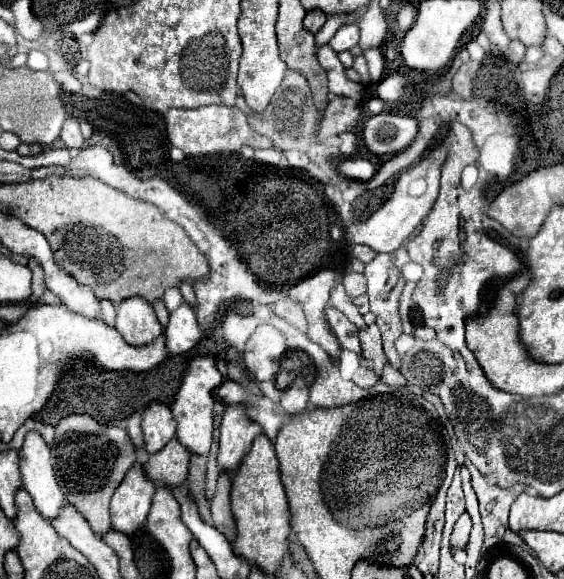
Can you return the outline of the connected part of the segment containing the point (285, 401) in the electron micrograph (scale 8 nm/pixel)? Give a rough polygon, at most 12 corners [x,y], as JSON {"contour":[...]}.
{"contour":[[290,385],[280,405],[288,415],[302,413],[308,405],[308,385]]}

